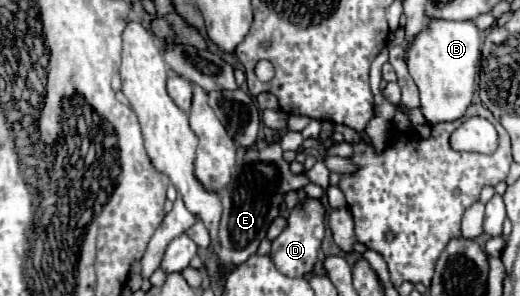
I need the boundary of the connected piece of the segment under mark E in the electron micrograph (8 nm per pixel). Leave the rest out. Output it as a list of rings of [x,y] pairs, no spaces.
[[[270,144],[264,150],[250,148],[244,160],[236,166],[230,184],[220,192],[222,196],[222,220],[218,230],[218,276],[224,280],[226,274],[238,264],[244,264],[252,254],[256,254],[258,244],[264,240],[270,222],[280,214],[280,204],[284,202],[284,192],[300,190],[308,184],[304,174],[292,174],[288,162],[282,156],[280,144]]]

